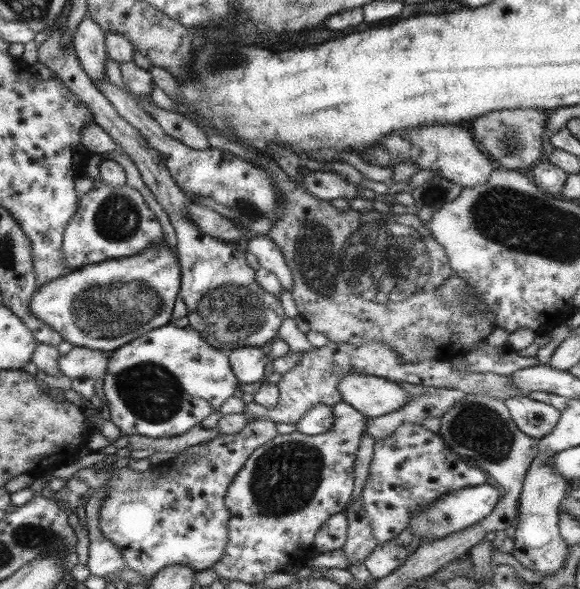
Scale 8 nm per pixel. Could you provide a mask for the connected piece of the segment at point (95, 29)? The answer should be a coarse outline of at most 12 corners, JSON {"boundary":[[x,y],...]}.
{"boundary":[[89,17],[73,34],[75,56],[94,85],[105,77],[104,31]]}

